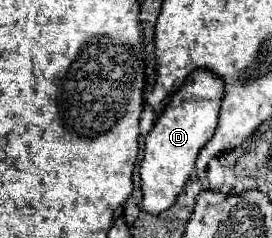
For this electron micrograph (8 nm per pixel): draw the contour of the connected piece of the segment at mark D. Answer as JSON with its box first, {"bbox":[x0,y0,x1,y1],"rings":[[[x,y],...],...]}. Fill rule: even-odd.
{"bbox":[141,68,225,214],"rings":[[[199,68],[191,72],[185,84],[171,96],[155,126],[145,138],[145,154],[141,160],[141,188],[143,188],[143,208],[151,214],[161,214],[165,208],[173,206],[185,182],[195,170],[195,160],[199,150],[215,134],[217,116],[223,100],[225,84],[223,78]]]}

